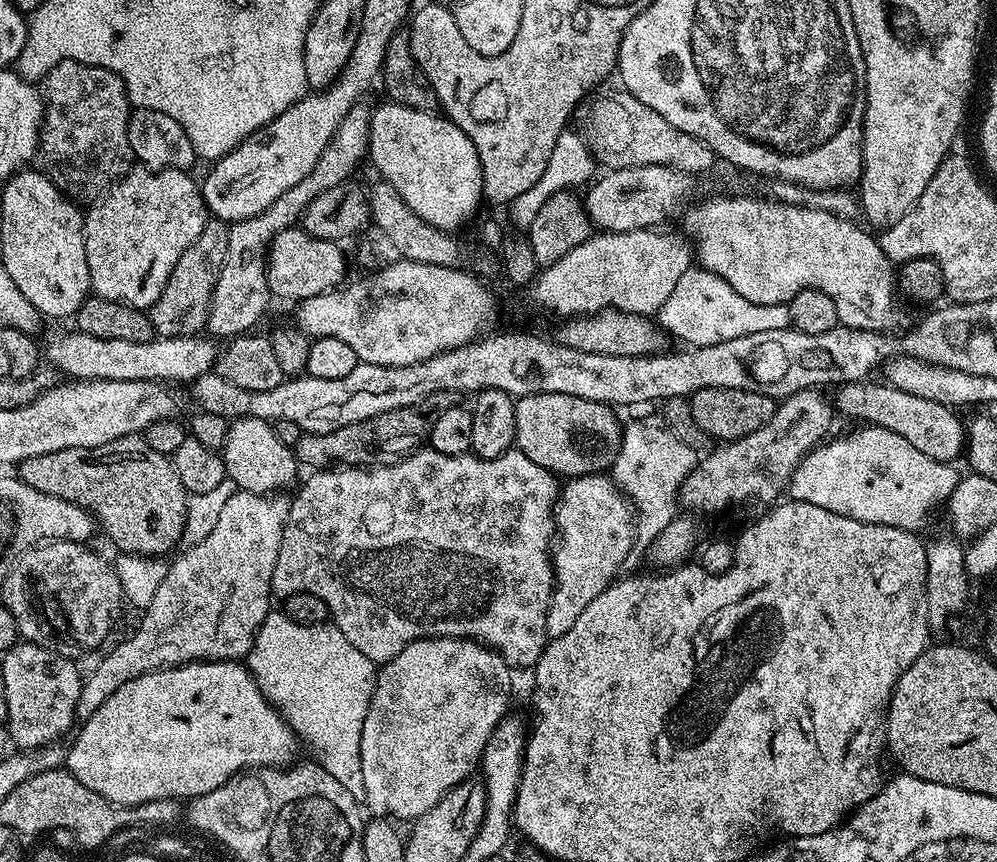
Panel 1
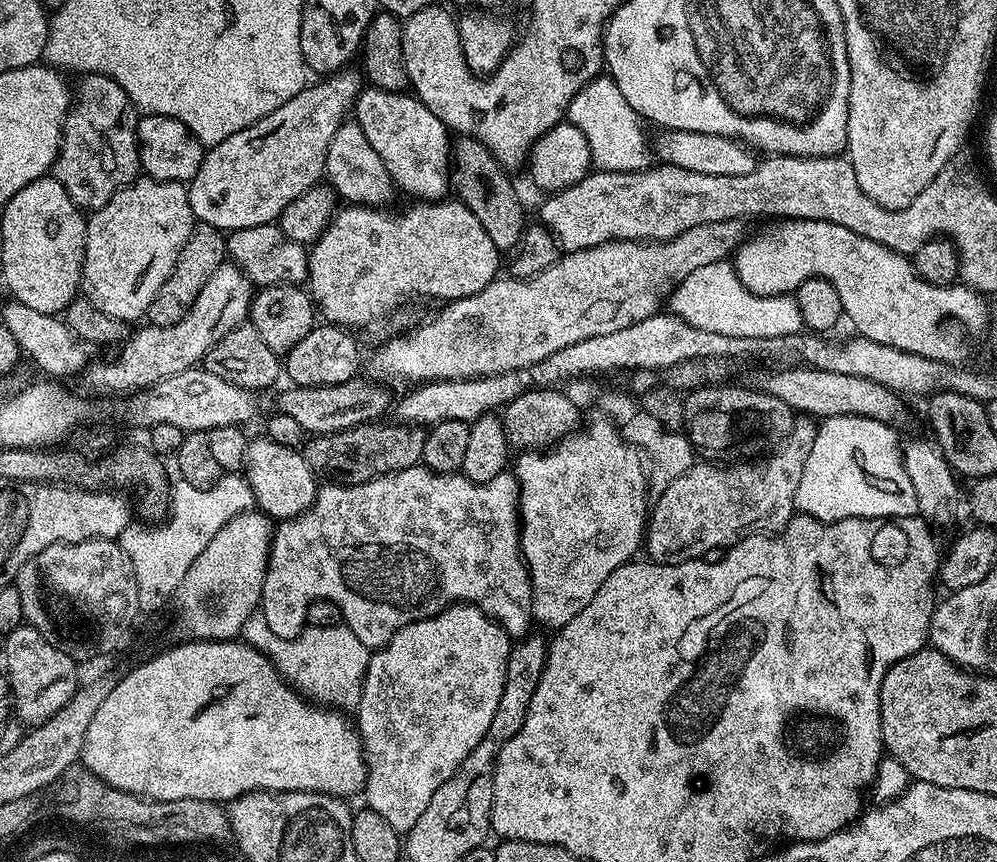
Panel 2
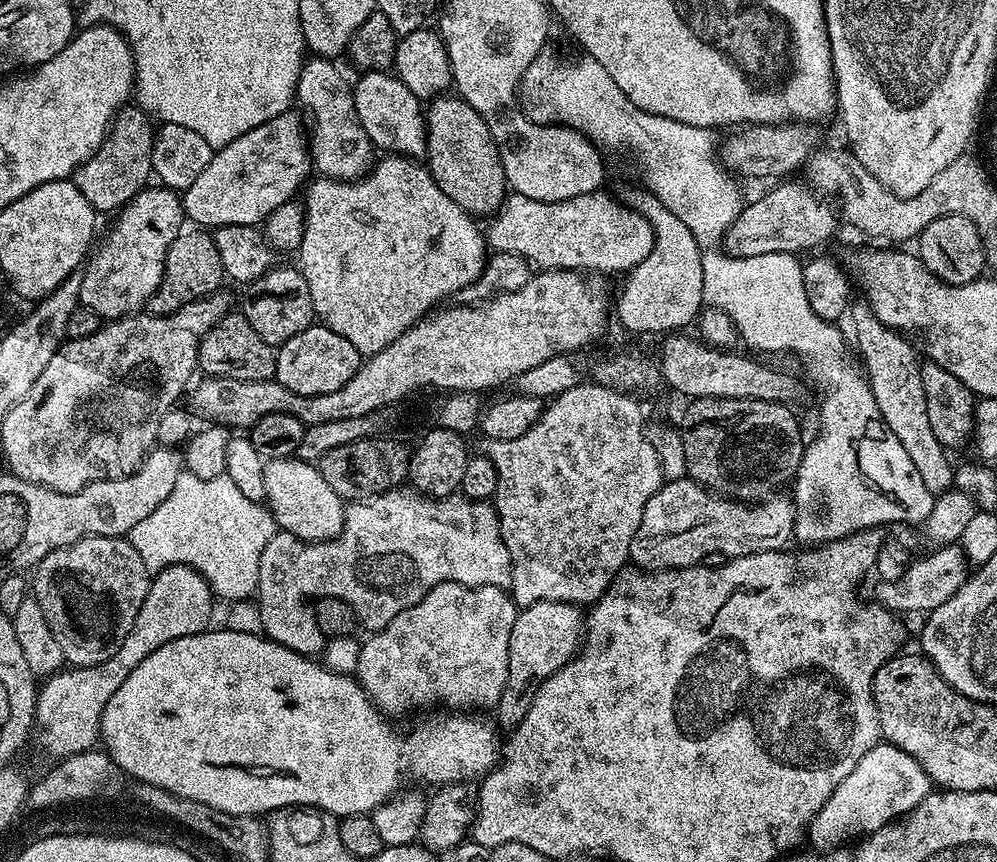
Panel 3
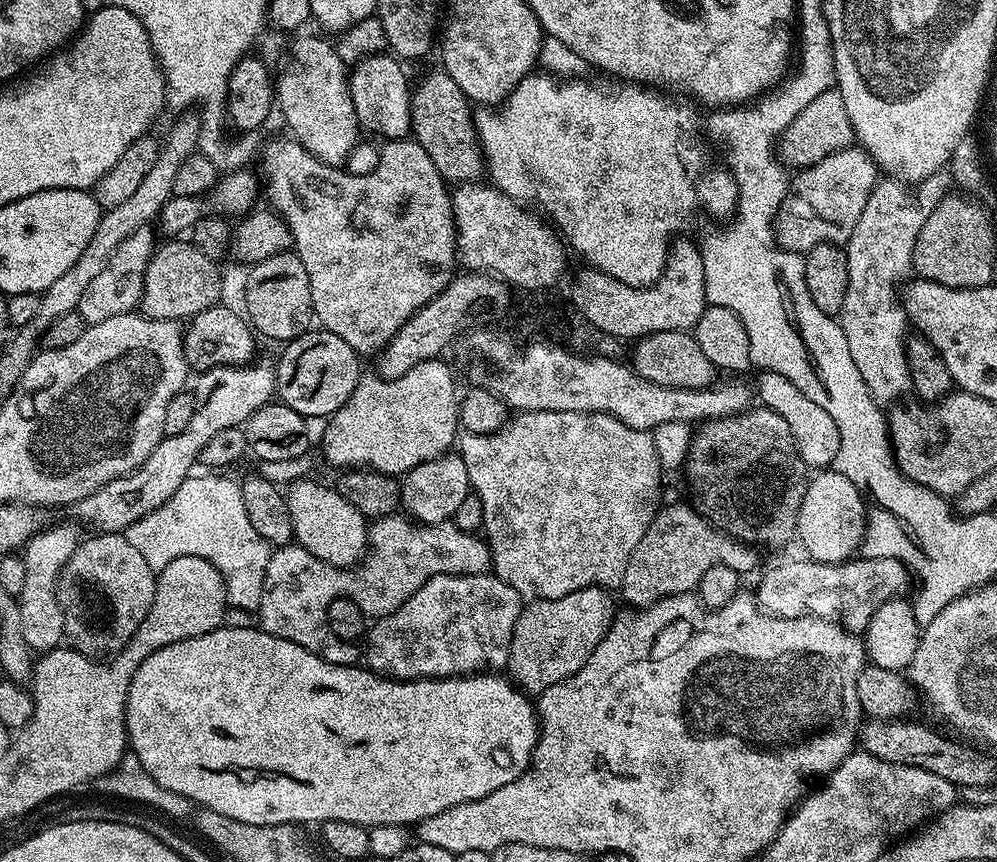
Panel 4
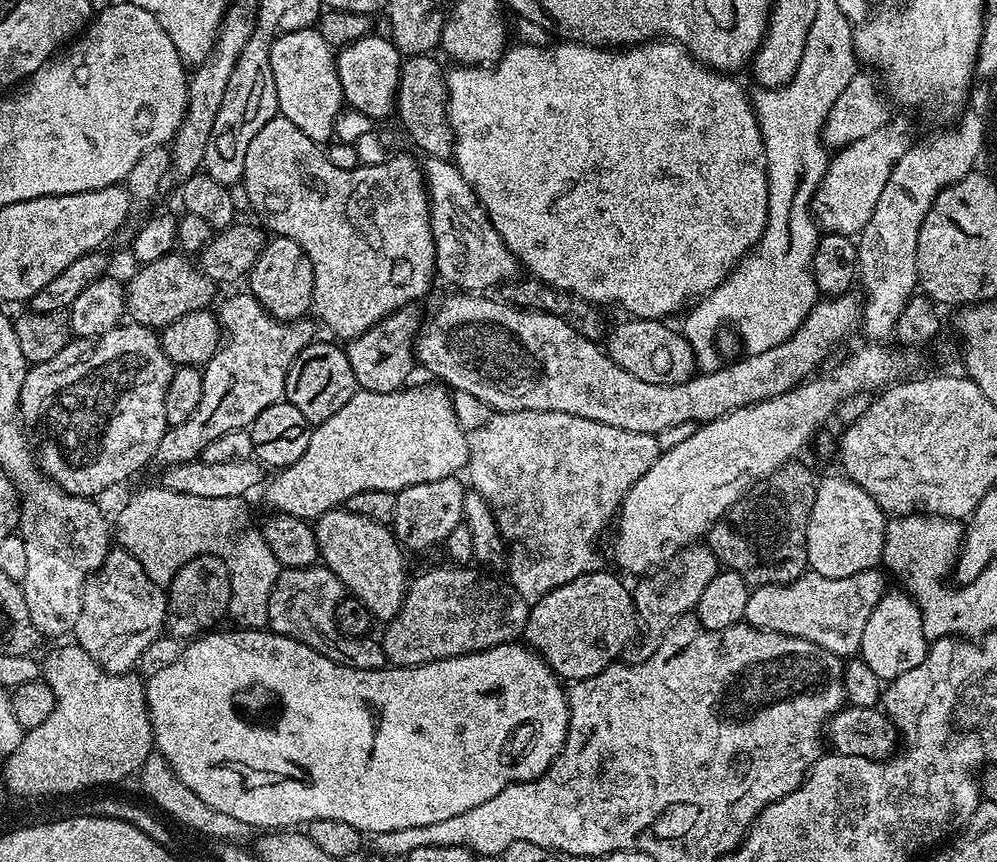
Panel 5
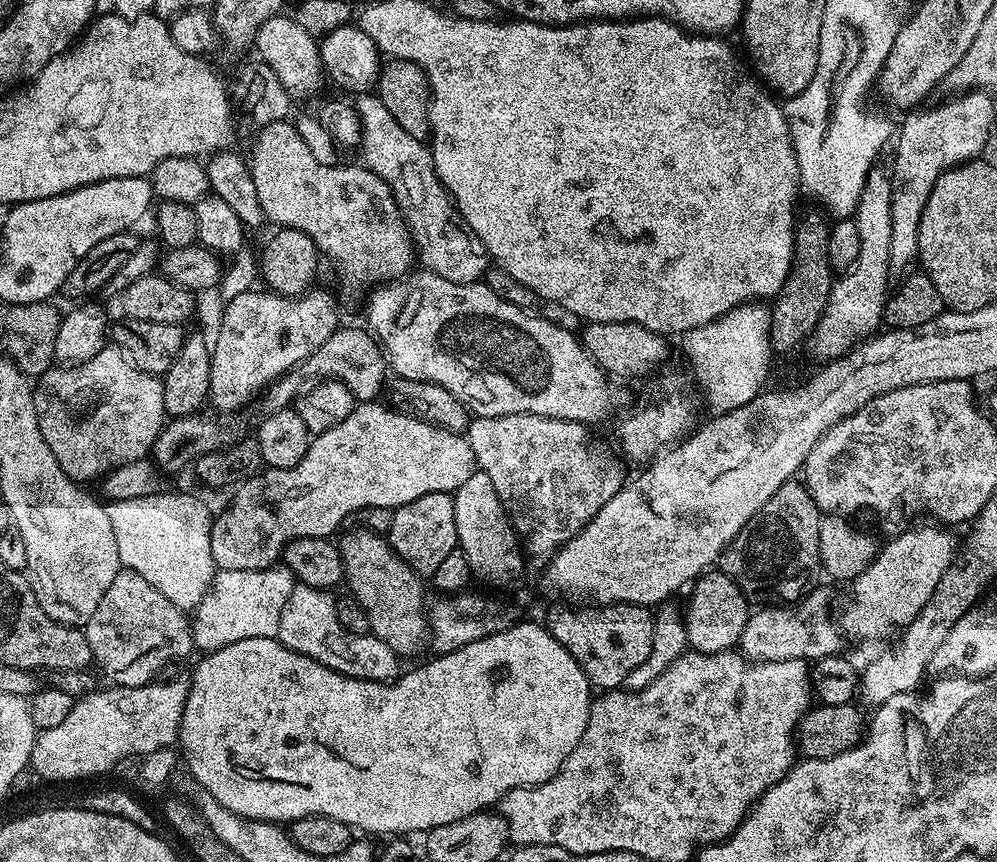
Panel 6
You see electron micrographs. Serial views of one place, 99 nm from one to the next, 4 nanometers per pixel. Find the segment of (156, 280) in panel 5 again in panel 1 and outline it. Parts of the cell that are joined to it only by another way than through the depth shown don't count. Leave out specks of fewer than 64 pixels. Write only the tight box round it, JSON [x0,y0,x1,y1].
[146,219,228,337]

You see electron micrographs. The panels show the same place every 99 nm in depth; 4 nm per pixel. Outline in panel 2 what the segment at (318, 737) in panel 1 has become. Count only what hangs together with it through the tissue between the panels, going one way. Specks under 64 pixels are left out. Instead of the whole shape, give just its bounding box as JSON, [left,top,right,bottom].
[243,611,370,710]

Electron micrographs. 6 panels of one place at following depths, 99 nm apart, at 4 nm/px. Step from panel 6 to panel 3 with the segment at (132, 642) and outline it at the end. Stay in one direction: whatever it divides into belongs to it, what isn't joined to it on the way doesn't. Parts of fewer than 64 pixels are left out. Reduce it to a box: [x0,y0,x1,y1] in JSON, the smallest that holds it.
[32,536,152,668]

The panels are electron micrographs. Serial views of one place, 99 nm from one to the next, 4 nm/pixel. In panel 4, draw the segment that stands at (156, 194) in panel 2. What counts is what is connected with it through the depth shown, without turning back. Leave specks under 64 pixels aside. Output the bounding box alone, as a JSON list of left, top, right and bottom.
[78,226,158,325]

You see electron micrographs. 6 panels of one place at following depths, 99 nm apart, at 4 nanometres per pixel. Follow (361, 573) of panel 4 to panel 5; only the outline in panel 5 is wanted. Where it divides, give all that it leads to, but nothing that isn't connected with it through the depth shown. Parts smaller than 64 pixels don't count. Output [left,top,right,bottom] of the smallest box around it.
[267,567,345,660]

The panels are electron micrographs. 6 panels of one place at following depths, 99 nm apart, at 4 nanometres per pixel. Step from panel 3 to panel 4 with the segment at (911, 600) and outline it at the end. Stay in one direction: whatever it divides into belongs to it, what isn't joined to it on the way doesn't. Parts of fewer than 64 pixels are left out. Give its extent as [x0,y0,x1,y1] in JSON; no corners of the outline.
[754,557,909,633]

